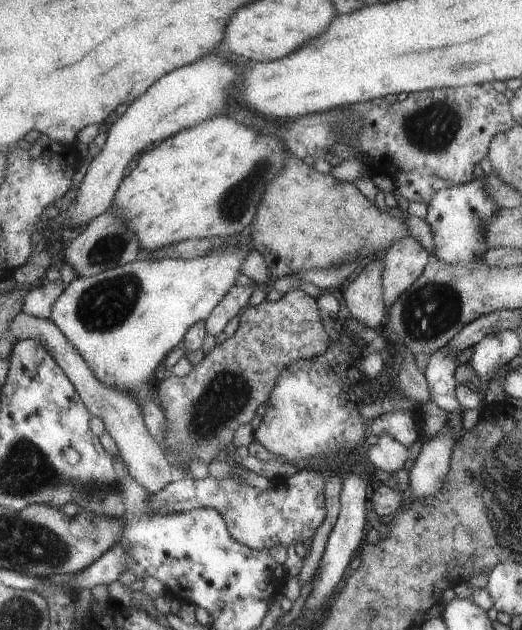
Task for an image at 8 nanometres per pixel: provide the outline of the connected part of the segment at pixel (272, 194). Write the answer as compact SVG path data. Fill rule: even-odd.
M291 155L287 158L285 166L281 168L281 172L271 180L271 184L269 184L269 186L265 188L265 192L263 192L262 200L258 205L257 218L253 221L253 232L251 232L252 246L263 256L268 266L271 282L274 282L277 279L291 276L291 274L295 274L295 272L299 272L299 270L310 270L314 267L317 267L317 270L321 270L321 267L339 266L339 264L345 264L345 262L355 262L362 265L369 259L373 259L379 254L382 254L383 251L389 249L397 240L401 240L403 236L409 235L408 225L404 222L405 219L403 219L397 211L392 211L384 207L380 202L371 202L352 182L337 180L331 173L319 173L304 160Z

